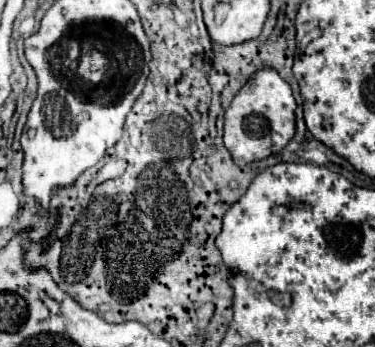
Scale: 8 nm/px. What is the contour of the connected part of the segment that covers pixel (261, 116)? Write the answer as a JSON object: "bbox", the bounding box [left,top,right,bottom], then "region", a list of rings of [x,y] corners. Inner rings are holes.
{"bbox":[225,67,295,165],"region":[[[271,67],[259,69],[235,95],[225,111],[225,147],[237,165],[265,159],[281,151],[295,135],[295,99],[289,83]]]}

